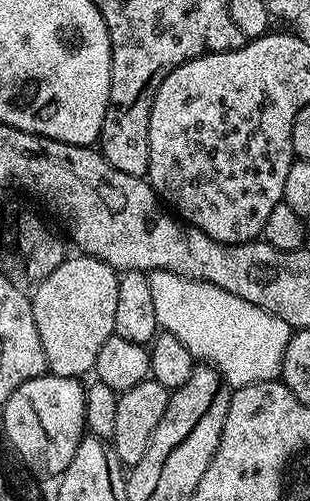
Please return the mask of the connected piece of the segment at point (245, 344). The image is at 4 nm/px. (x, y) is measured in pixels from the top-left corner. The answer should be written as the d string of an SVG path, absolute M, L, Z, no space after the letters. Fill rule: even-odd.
M157 269L150 274L153 287L153 307L157 307L157 323L164 333L171 333L191 352L196 362L206 363L223 378L228 386L252 385L262 381L274 381L282 374L283 360L287 354L287 344L293 332L285 319L277 319L269 311L241 299L237 295L229 295L216 285L207 281L190 281L167 269Z

